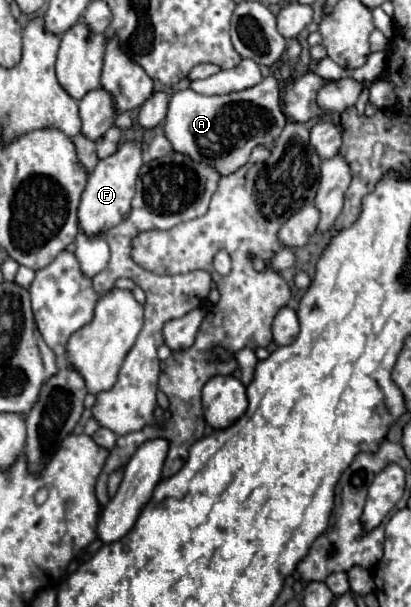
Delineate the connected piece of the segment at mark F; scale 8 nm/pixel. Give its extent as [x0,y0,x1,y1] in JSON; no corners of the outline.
[78,140,144,234]

